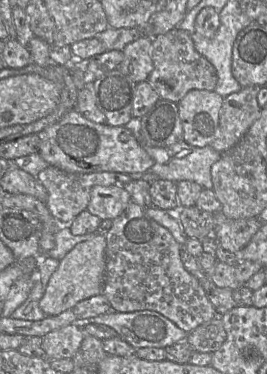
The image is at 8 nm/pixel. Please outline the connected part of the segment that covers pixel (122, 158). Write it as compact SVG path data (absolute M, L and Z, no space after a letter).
M72 109L59 122L39 134L39 154L50 165L72 173L118 172L138 174L150 170L154 160L125 126L99 124Z

